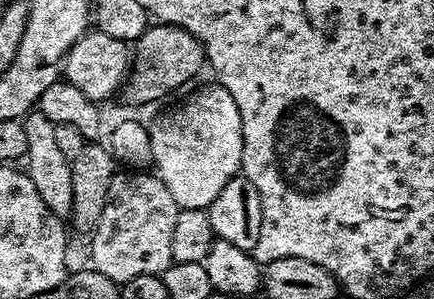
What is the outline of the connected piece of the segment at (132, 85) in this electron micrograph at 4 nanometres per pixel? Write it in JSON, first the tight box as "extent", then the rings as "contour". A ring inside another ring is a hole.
{"extent":[120,22,207,107],"contour":[[[155,22],[147,26],[146,31],[132,44],[132,66],[126,82],[120,88],[120,99],[130,107],[138,107],[141,103],[154,103],[165,95],[181,89],[190,83],[202,67],[207,66],[206,54],[196,37],[188,33],[188,29],[180,29],[171,23]]]}

